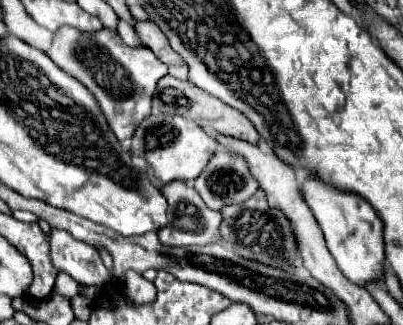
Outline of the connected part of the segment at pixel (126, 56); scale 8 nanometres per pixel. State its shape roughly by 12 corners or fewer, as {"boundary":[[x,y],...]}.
{"boundary":[[63,28],[47,56],[117,140],[151,114],[167,66],[107,28]]}

